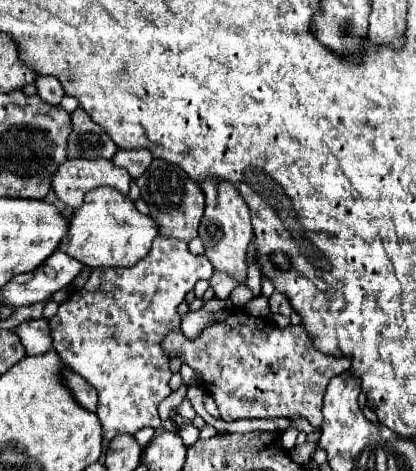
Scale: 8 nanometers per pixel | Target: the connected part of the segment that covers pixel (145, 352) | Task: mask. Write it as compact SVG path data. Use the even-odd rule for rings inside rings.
M156 237L148 257L138 261L134 267L102 267L92 269L90 279L80 291L74 291L72 297L60 303L58 313L50 319L54 349L62 363L84 377L98 393L98 409L102 437L114 439L118 435L134 435L142 427L158 429L158 405L164 397L172 393L170 377L172 371L168 367L168 357L164 357L162 341L168 333L180 327L180 315L176 307L184 301L186 293L194 289L194 283L200 279L210 279L214 273L210 261L204 255L192 255L184 241Z

